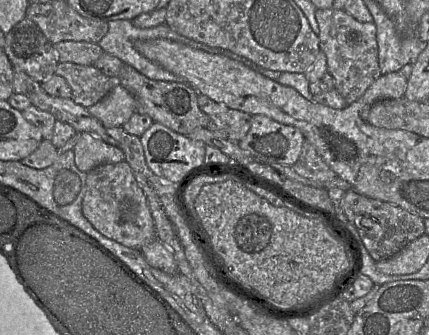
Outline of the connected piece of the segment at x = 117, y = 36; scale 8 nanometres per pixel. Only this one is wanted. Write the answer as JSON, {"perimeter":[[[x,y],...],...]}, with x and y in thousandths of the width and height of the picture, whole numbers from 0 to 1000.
{"perimeter":[[[277,60],[277,63],[259,63],[252,69],[254,75],[254,93],[252,99],[235,116],[235,122],[228,128],[228,134],[238,143],[240,155],[249,155],[254,161],[263,161],[275,176],[280,176],[289,191],[298,191],[308,200],[312,200],[322,215],[338,224],[340,230],[357,236],[357,239],[378,239],[378,242],[392,242],[392,245],[429,245],[429,236],[420,227],[378,203],[375,197],[352,185],[340,170],[329,164],[315,143],[312,143],[312,125],[317,119],[350,119],[350,116],[389,116],[408,125],[424,128],[429,134],[436,134],[441,140],[464,146],[492,161],[503,164],[517,164],[524,170],[531,170],[536,176],[550,179],[571,197],[580,200],[583,206],[601,215],[604,221],[632,236],[632,239],[646,239],[648,230],[657,215],[650,212],[634,212],[627,206],[618,206],[585,179],[552,164],[529,146],[510,143],[510,140],[492,140],[480,131],[473,131],[462,122],[452,122],[450,116],[436,113],[408,93],[403,93],[385,66],[378,72],[371,72],[366,78],[357,78],[350,84],[324,84],[310,75],[308,63],[298,60]]]}

